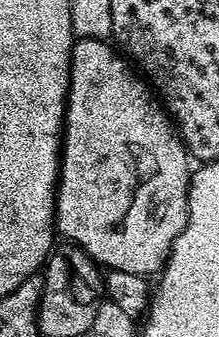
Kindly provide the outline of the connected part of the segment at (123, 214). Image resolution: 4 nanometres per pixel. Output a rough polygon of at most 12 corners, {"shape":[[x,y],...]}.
{"shape":[[75,40],[54,223],[161,274],[192,158],[109,40]]}

